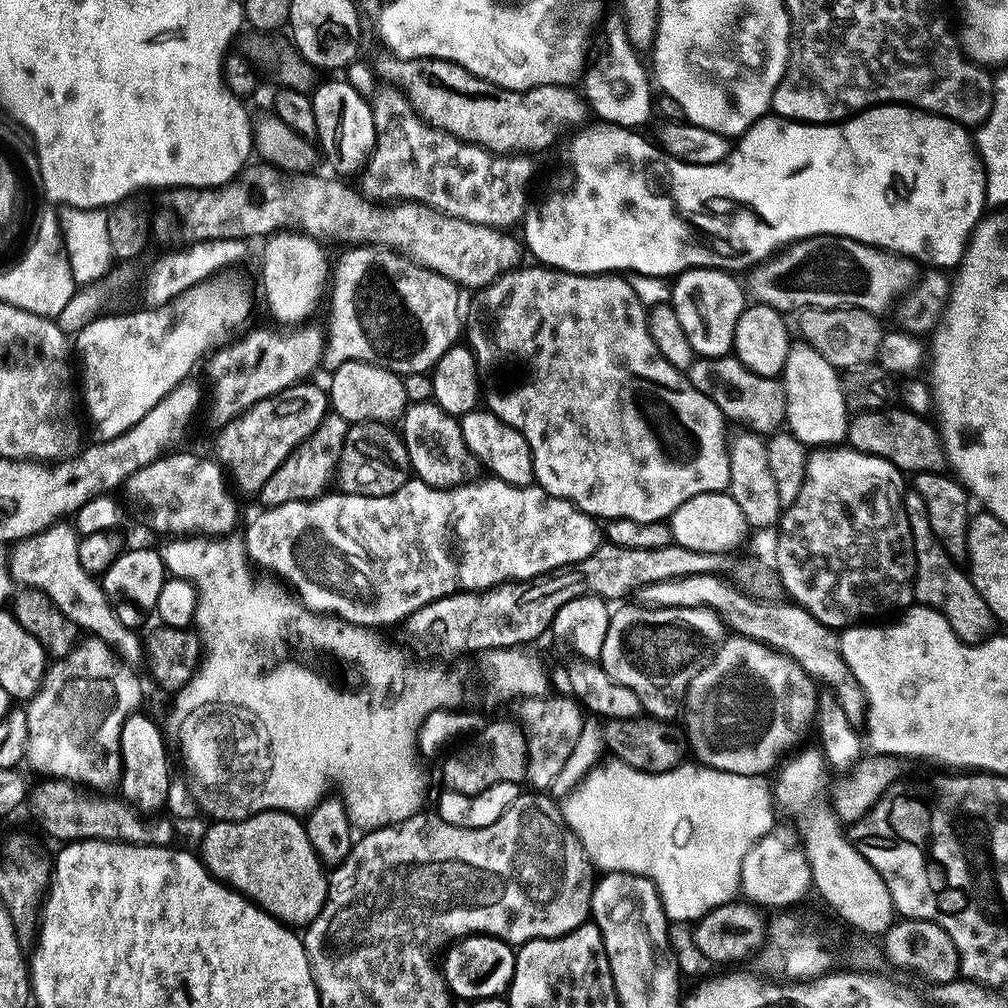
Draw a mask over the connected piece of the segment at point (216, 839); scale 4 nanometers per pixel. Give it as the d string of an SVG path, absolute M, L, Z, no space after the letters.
M259 812L245 820L218 820L209 823L204 832L204 841L198 849L205 868L220 881L257 904L263 912L268 912L275 920L289 926L307 926L322 910L328 897L329 873L320 855L308 837L305 821L290 812Z

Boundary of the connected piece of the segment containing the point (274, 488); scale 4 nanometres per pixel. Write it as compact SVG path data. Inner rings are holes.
M329 411L314 431L289 454L286 462L282 462L282 466L278 466L278 470L274 470L274 474L270 474L268 481L260 487L258 499L261 500L261 505L264 508L274 508L286 502L317 500L318 497L325 495L331 489L328 487L333 487L336 467L340 461L349 427L346 418Z

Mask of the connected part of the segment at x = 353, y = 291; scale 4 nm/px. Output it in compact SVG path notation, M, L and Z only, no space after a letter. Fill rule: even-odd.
M352 246L354 248L350 249L349 252L344 252L340 256L340 261L337 262L336 268L334 264L334 271L330 276L330 286L332 282L332 309L328 312L328 324L326 323L326 339L324 341L324 359L322 361L323 367L325 369L331 370L337 368L338 366L342 366L346 362L350 362L351 360L357 360L358 362L370 362L371 364L377 364L378 366L382 366L386 370L390 370L391 372L399 372L401 374L407 374L410 372L423 372L427 373L429 370L433 368L434 365L438 362L438 358L442 358L442 354L446 354L446 350L450 350L453 344L457 343L461 339L462 336L462 308L460 312L460 295L462 295L461 289L451 280L450 278L446 278L442 274L438 274L434 270L430 270L429 268L424 268L421 264L416 263L415 260L401 254L398 251L392 251L391 248L385 247L377 247L377 246Z

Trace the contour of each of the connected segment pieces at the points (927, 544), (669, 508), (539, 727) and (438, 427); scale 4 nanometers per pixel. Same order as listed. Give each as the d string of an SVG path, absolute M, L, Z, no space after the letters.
M911 490L905 491L904 509L910 522L916 555L915 603L925 604L926 607L942 613L946 622L950 622L954 634L958 634L961 640L979 641L985 635L984 628L994 624L992 611L988 609L986 602L972 585L971 575L957 561L951 560L942 542L934 538L934 530L930 530L930 518L926 514L926 502L922 502L920 495Z
M547 266L524 267L505 272L473 295L476 297L472 300L472 309L466 312L466 344L476 358L476 375L482 389L483 403L484 400L488 403L485 404L487 411L493 412L499 420L526 438L532 455L532 474L538 487L554 498L568 500L573 507L604 522L618 518L630 518L634 522L667 521L672 512L682 506L682 502L698 494L725 491L730 482L730 442L726 436L724 438L726 418L718 406L714 406L714 402L702 394L702 390L692 386L685 373L670 366L670 362L662 358L658 346L654 346L654 338L650 338L648 308L632 289L628 281L631 279L620 274L577 276L574 272L561 272L558 268Z
M556 696L553 700L548 700L549 698L529 699L525 703L528 705L520 712L521 718L524 719L522 731L527 745L526 780L527 783L532 783L529 785L536 790L550 788L558 772L565 765L570 752L574 750L582 731L585 713L575 699L565 696Z
M435 402L409 403L408 407L404 409L404 415L402 417L403 424L402 435L404 445L412 463L412 472L415 479L426 482L435 488L454 488L458 484L467 484L473 479L472 471L478 468L478 461L472 455L472 452L469 451L466 442L462 438L460 421L457 417L443 412Z

